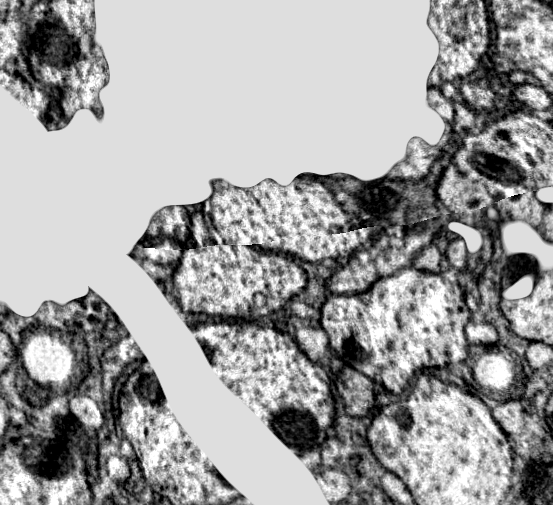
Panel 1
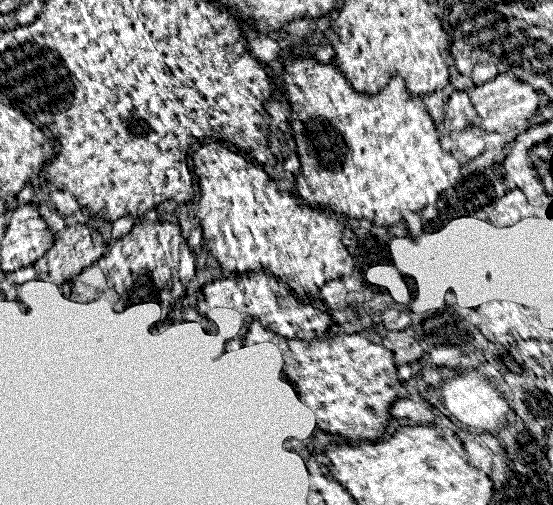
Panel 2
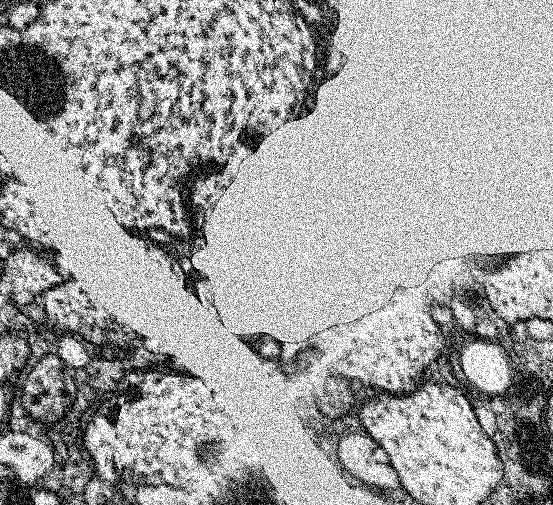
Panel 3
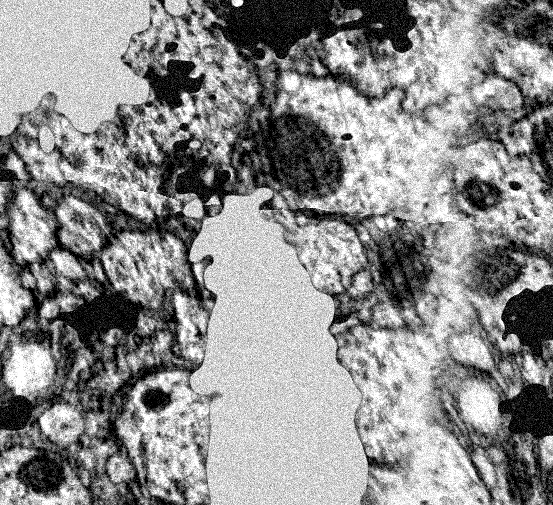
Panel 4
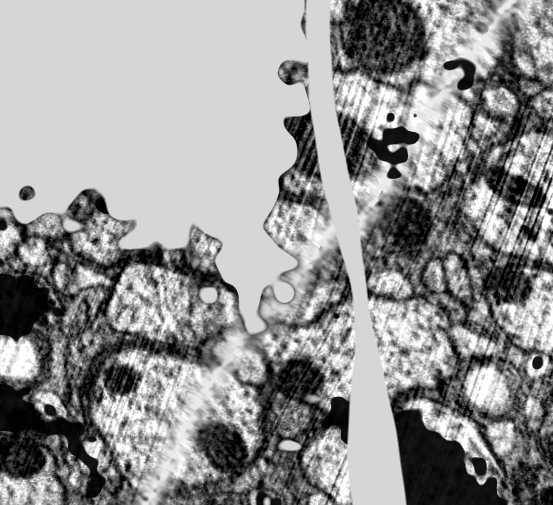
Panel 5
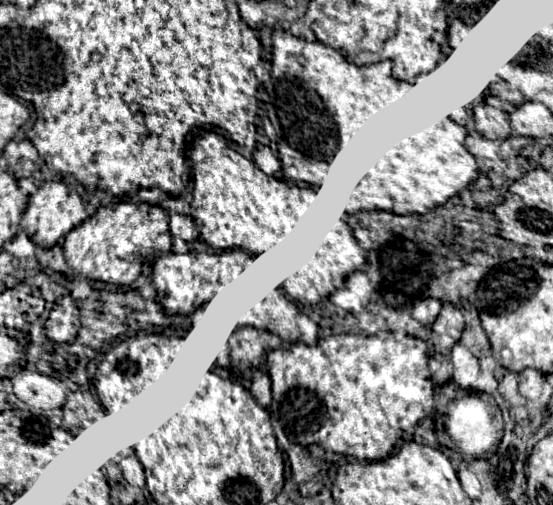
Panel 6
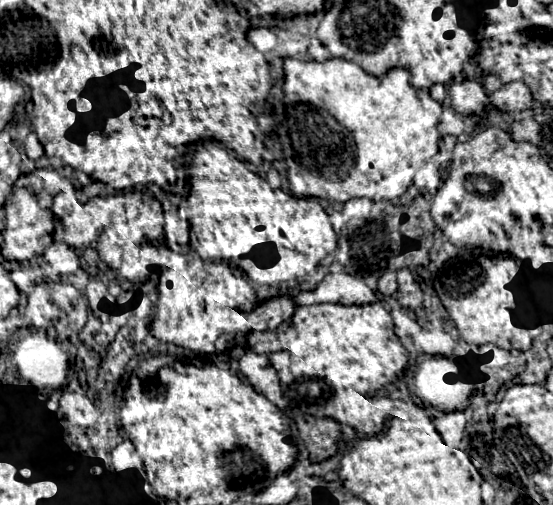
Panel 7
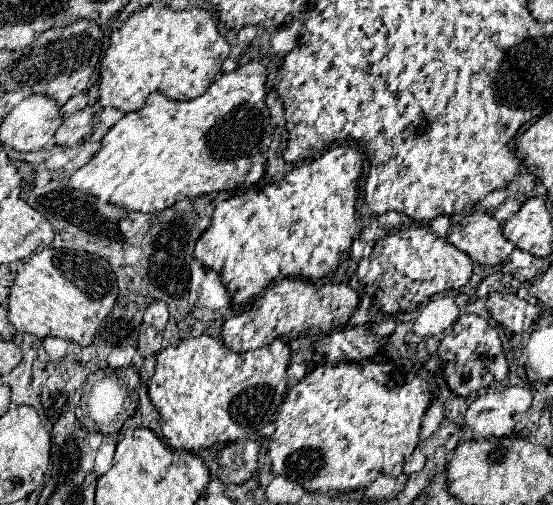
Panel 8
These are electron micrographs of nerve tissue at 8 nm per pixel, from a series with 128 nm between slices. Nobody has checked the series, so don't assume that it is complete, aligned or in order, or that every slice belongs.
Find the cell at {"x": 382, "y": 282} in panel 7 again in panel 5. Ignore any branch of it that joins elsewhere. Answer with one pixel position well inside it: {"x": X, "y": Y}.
{"x": 435, "y": 279}

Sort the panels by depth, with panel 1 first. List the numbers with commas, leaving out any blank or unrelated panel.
1, 5, 7, 4, 6, 3, 8, 2

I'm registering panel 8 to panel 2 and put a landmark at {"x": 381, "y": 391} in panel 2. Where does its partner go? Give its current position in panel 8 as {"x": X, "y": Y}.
{"x": 170, "y": 399}

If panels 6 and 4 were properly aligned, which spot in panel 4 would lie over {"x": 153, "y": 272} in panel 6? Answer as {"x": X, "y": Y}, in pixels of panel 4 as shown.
{"x": 184, "y": 318}

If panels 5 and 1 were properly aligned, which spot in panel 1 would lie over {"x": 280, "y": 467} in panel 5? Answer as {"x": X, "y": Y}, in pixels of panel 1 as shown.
{"x": 350, "y": 448}

